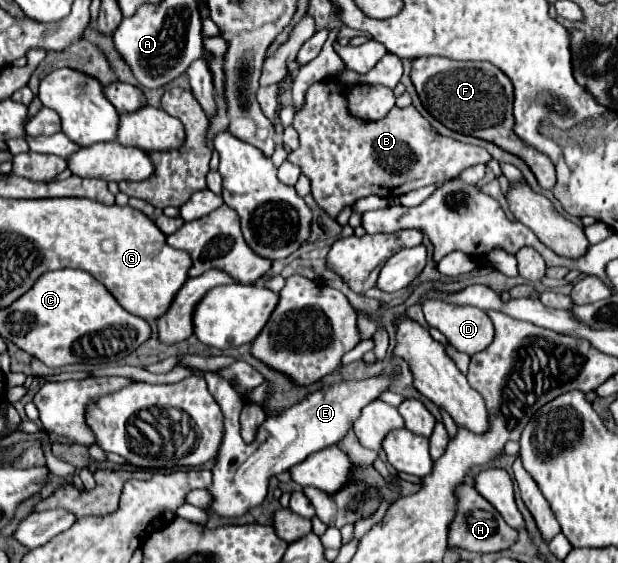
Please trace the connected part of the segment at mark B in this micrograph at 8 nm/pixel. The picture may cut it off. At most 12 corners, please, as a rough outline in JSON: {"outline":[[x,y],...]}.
{"outline":[[314,83],[286,159],[332,219],[486,165],[412,105],[352,117]]}

